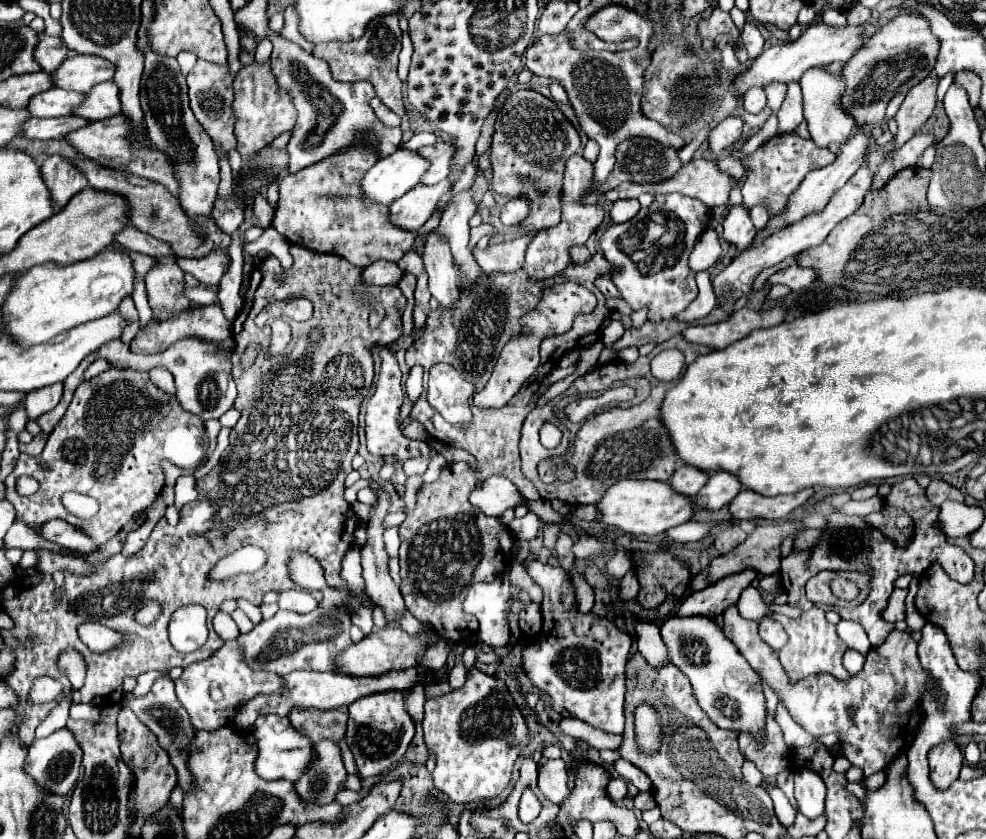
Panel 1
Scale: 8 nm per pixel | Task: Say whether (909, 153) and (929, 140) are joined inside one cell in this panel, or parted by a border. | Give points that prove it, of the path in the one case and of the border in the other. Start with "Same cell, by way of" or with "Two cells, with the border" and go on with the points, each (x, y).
Same cell, by way of (918, 148)

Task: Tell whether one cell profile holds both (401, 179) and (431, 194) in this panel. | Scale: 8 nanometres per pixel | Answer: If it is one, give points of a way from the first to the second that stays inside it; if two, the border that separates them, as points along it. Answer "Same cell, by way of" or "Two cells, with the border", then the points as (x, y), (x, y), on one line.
Two cells, with the border (388, 206), (391, 205), (393, 201), (398, 200), (399, 197), (405, 195), (407, 191), (410, 191), (411, 189), (414, 189), (418, 184), (421, 184)

